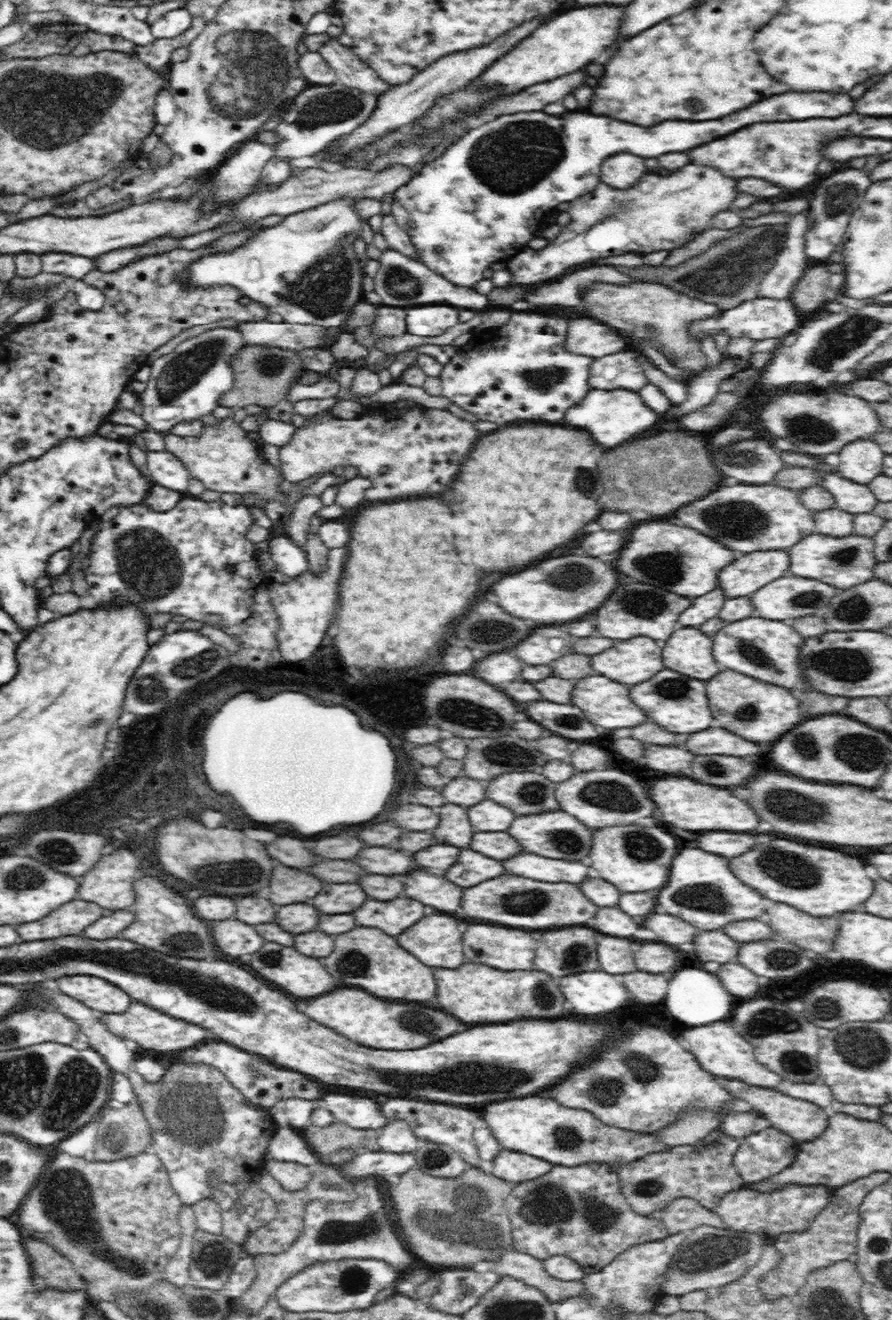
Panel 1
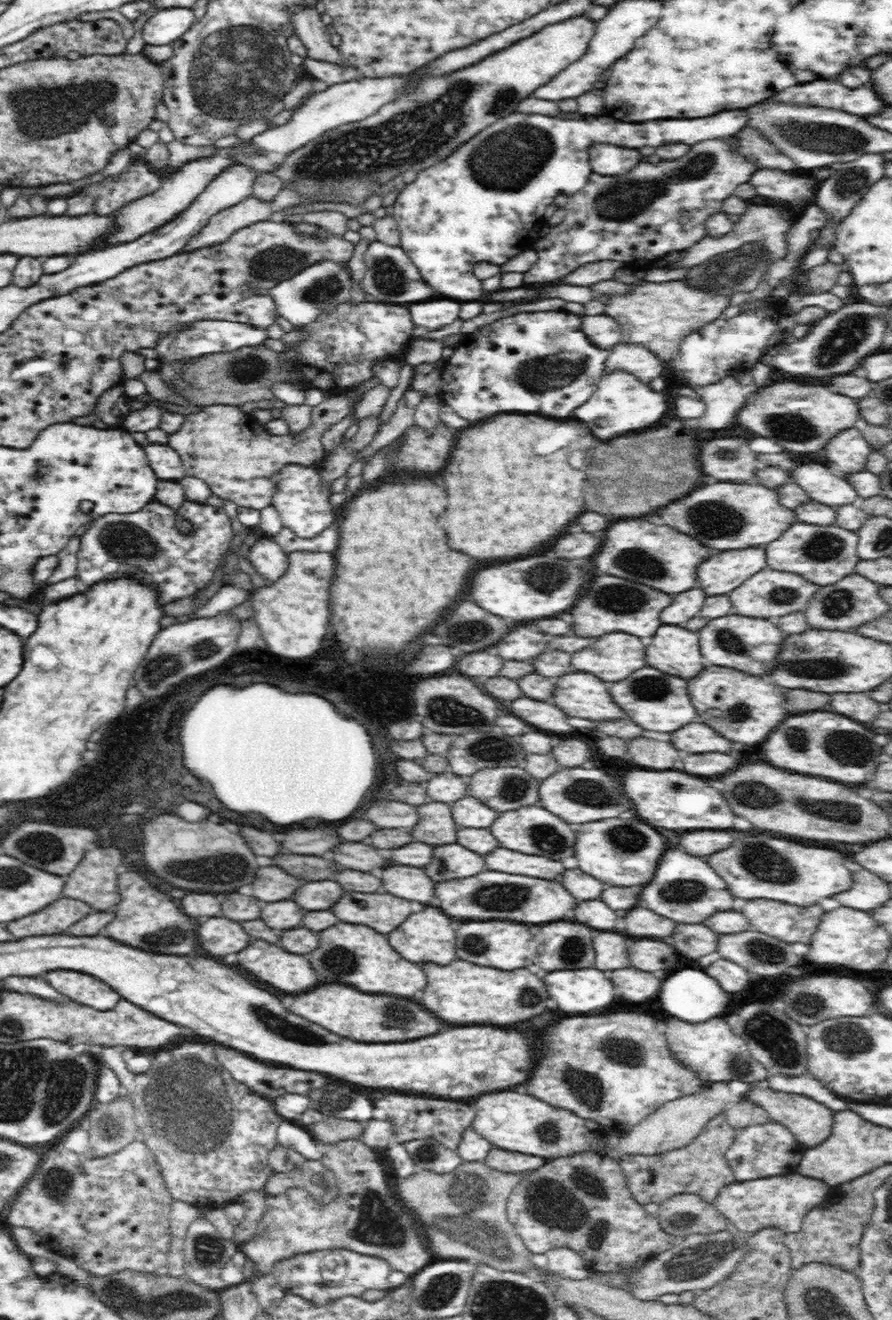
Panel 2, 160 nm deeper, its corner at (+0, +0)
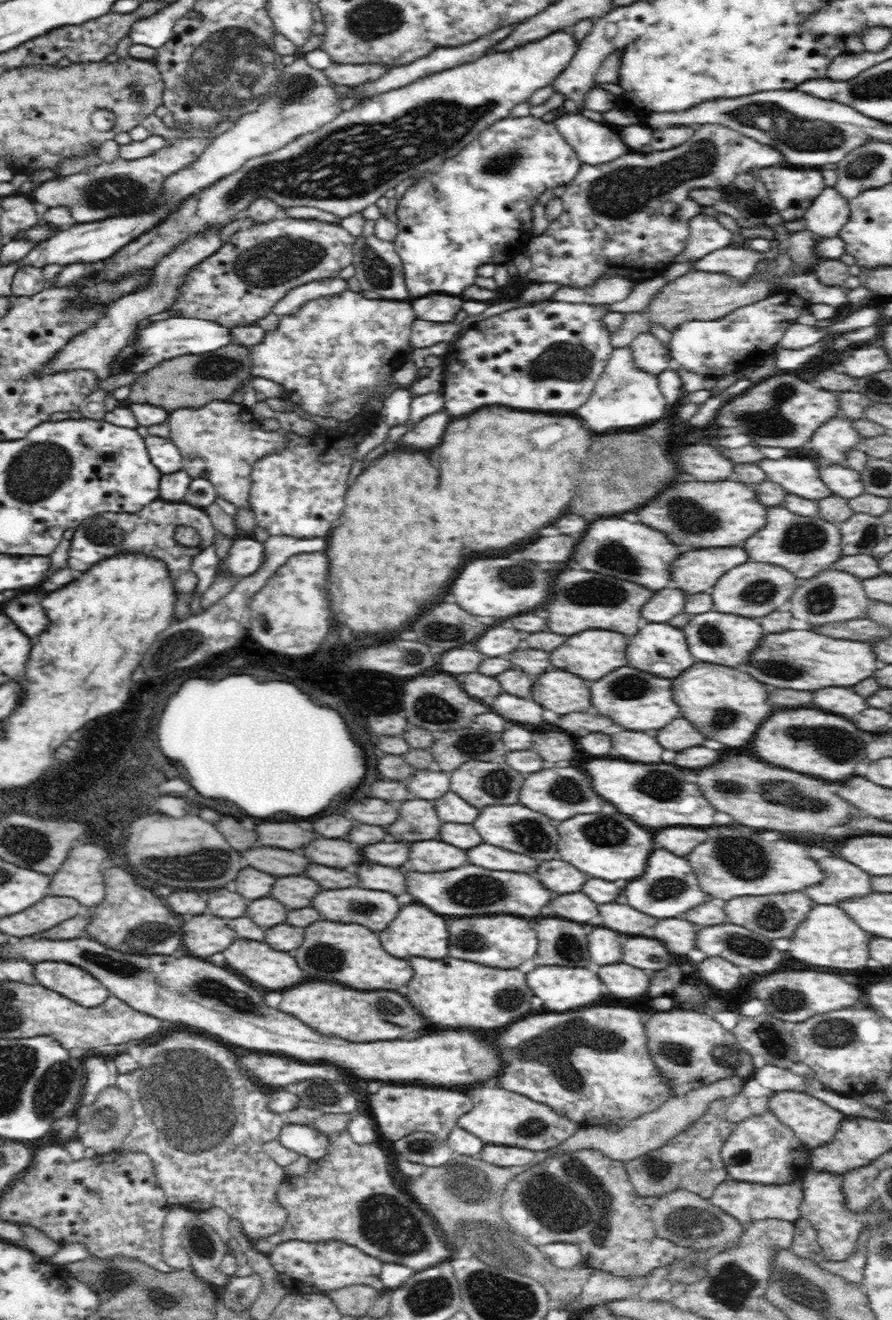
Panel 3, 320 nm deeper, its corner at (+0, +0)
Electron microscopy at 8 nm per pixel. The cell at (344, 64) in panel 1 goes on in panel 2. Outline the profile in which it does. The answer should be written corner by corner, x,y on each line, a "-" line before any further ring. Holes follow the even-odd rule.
314,9
293,10
292,23
295,35
307,47
307,56
316,60
337,64
337,66
351,66
348,59
342,55
341,49
332,46
331,35
327,32
326,25
322,23
320,15

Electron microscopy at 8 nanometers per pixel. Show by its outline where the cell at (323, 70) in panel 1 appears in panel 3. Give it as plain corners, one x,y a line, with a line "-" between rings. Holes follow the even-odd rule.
332,61
330,66
321,71
332,84
357,87
367,80
380,78
386,72
386,68
375,63
348,64

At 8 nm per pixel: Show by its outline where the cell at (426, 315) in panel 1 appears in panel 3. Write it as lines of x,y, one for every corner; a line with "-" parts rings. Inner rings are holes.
423,296
410,302
416,318
426,322
454,322
454,316
460,312
462,300
454,296

